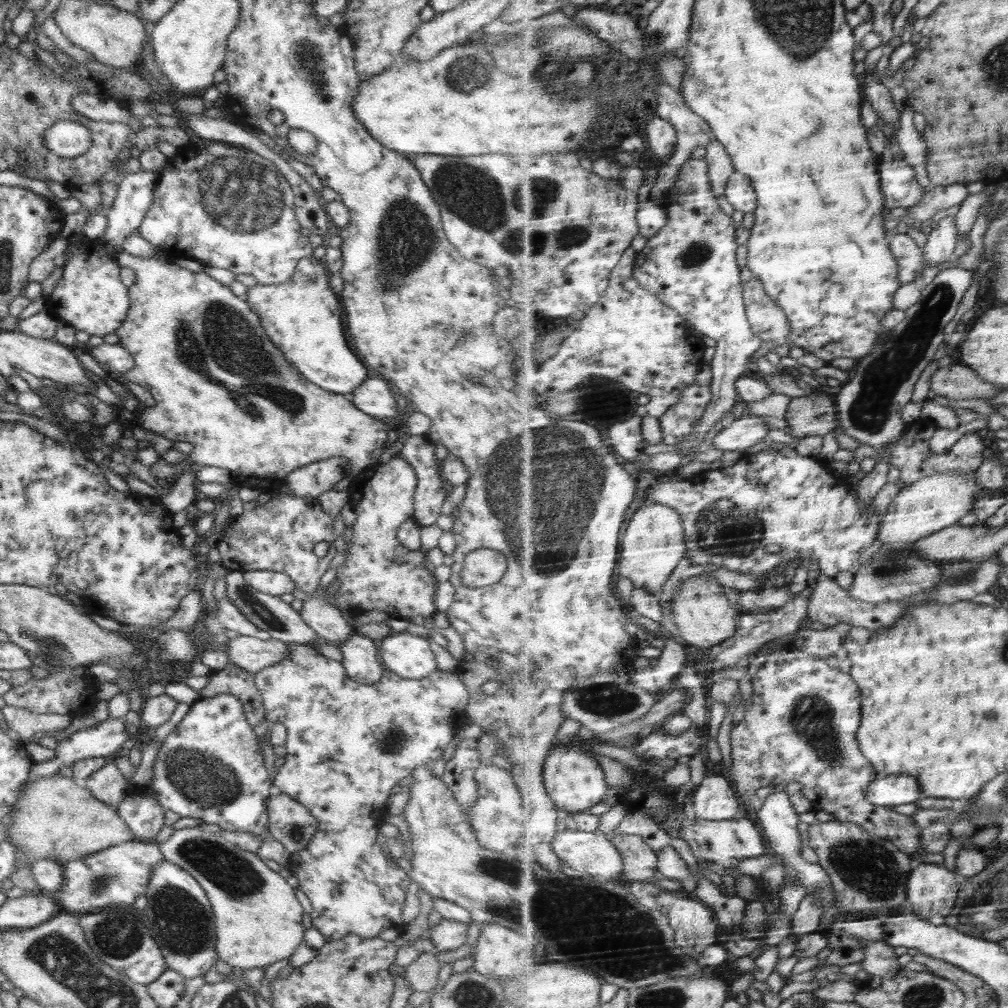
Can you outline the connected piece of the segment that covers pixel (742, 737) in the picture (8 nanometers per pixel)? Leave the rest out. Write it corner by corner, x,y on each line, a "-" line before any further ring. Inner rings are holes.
792,646
792,652
780,652
779,650
771,652
768,656
768,660
762,665
762,668
753,678
754,695
751,709
747,711
744,719
739,722
732,733
733,765
730,779
736,785
736,790
742,797
744,805
750,805
756,799
758,790
762,790
762,788
766,788
766,786
773,786
775,788
778,784
787,785
792,784
792,782
800,782
800,784
804,785
803,793
812,800
811,810
813,812
828,812
837,820
860,823
862,827
869,830
872,834
881,835
884,836
885,839
890,839
897,844
900,850
912,856
923,846
923,830
920,830
920,828
916,826
916,820
913,820
911,816
896,812
896,810
890,809
890,807
876,805
868,799
868,790
875,784
880,774
871,759
864,754
861,742
859,741
859,732
862,726
862,692
860,692
859,683
852,674
842,672
840,668
832,668
830,663
829,659
806,652
806,650
798,648
798,646

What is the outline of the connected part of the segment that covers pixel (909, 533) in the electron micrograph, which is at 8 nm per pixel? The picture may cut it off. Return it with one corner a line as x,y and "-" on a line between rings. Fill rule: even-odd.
967,472
934,474
916,482
912,487
906,487
892,503
890,512
884,516
880,545
916,544
950,526
959,525
966,514
975,510
975,503
979,501
982,489
981,485
976,484
974,473

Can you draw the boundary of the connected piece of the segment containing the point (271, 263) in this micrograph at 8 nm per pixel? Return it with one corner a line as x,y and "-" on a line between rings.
203,139
203,142
204,146
198,146
191,142
186,143
176,151
173,157
168,157
168,162
164,169
158,172
158,183
156,183
153,193
154,202
146,216
144,216
144,220
137,230
138,234
163,252
166,252
168,257
191,257
192,260
198,261
203,265
230,270
234,274
252,274
260,285
279,285
288,281
289,278
292,278
298,261
312,255
312,250
314,250
308,244
308,238
300,232
301,226
296,220
293,208
294,194
290,184
286,182
286,178
282,176
282,173
270,160
263,159
260,155
246,150
244,147
206,139

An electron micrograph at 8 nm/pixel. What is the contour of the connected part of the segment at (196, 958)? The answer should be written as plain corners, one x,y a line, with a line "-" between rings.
163,858
152,868
145,896
148,905
143,912
144,919
167,968
186,978
204,977
219,957
215,950
214,914
200,884
189,872

